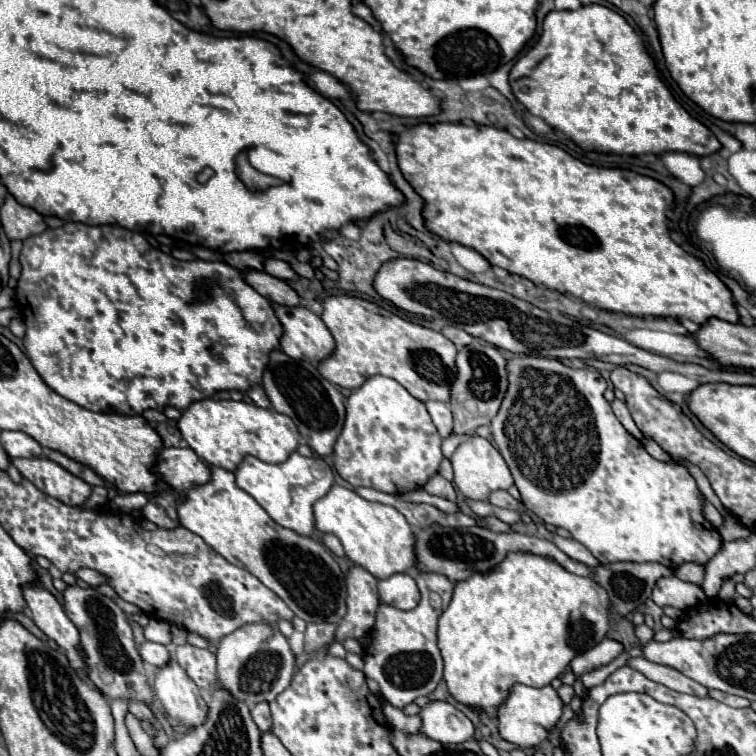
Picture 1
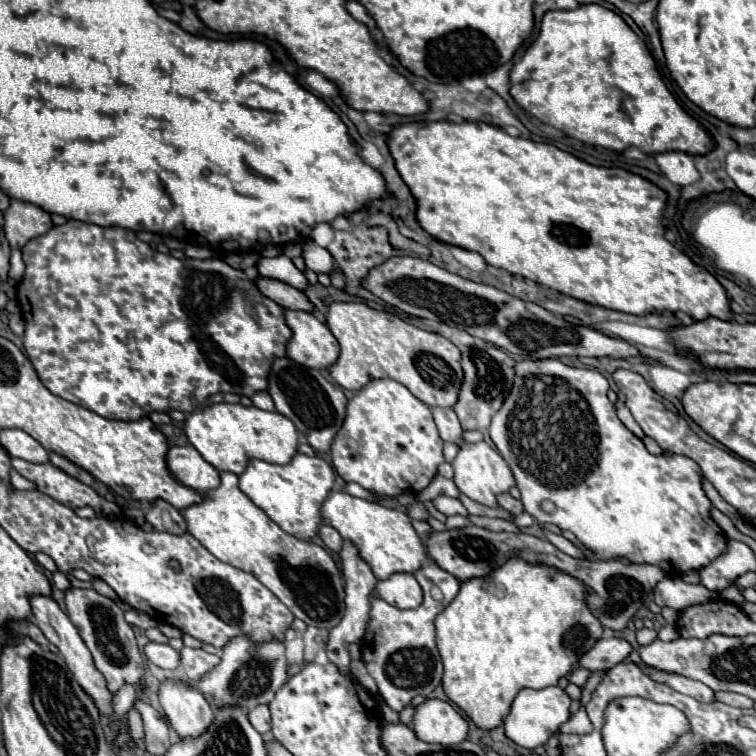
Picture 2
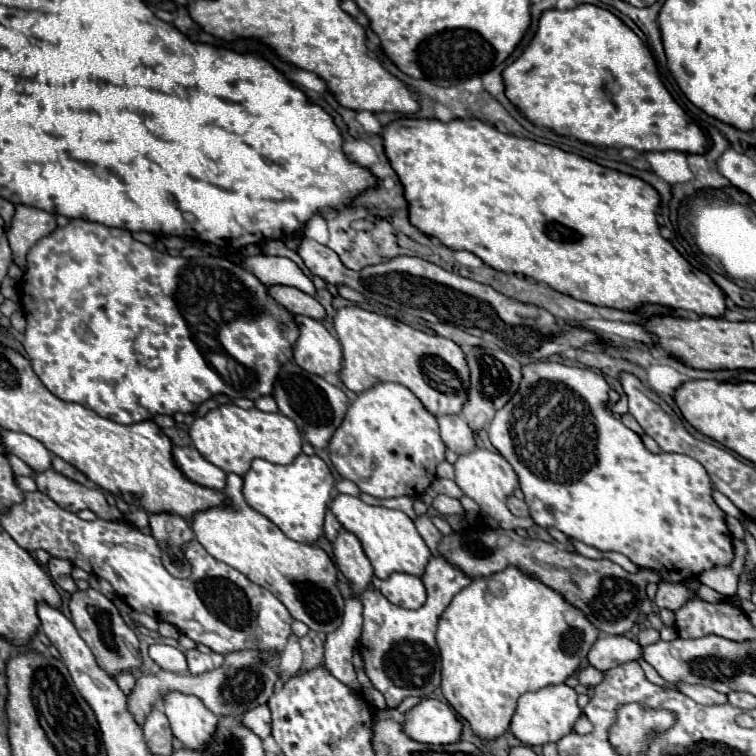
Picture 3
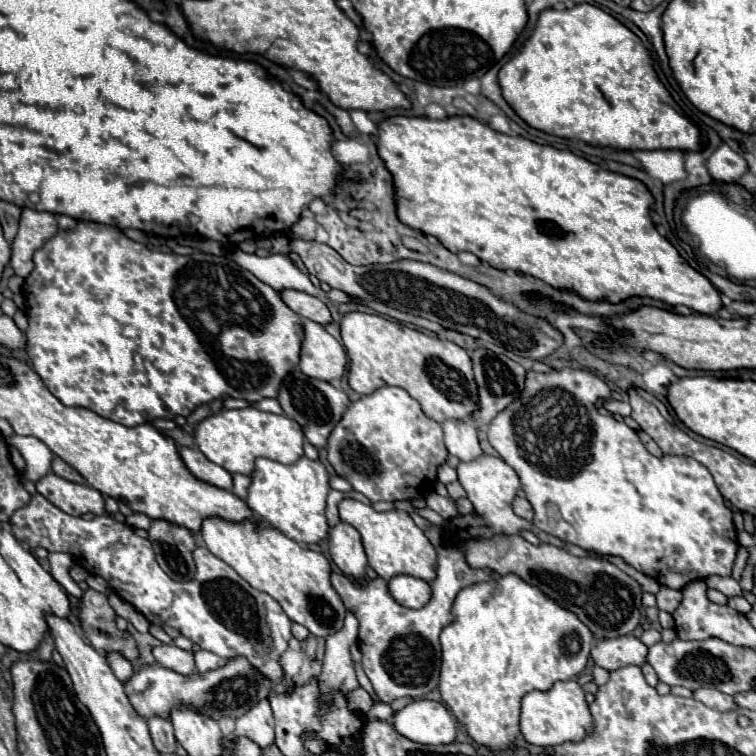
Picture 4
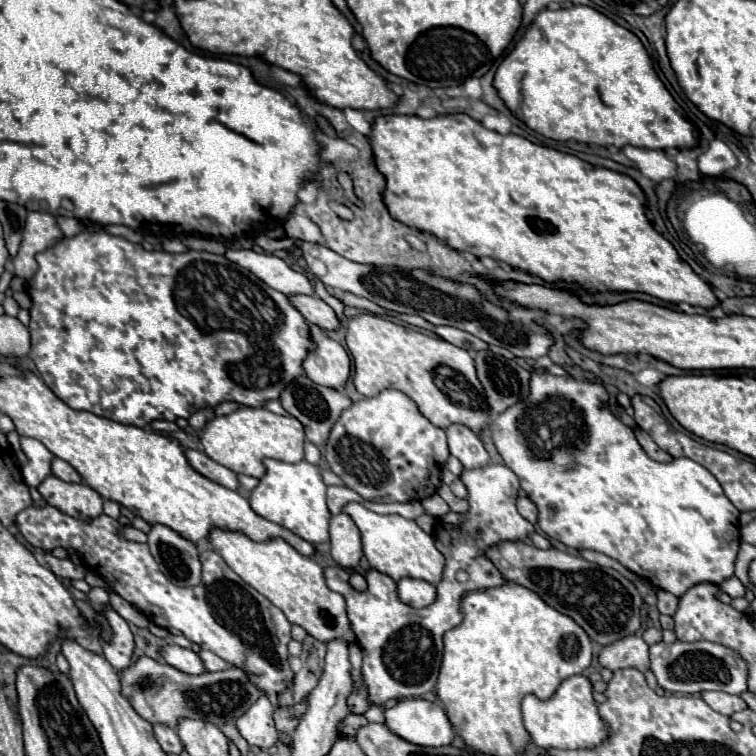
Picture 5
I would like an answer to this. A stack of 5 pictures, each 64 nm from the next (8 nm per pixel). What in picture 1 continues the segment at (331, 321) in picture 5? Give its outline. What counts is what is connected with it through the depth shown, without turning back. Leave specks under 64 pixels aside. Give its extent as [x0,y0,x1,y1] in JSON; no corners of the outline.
[242,270,298,306]

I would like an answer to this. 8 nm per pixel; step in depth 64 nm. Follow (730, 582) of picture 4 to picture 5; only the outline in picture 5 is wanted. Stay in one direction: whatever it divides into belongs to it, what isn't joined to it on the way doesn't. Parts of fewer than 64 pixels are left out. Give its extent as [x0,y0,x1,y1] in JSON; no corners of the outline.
[718,576,744,598]

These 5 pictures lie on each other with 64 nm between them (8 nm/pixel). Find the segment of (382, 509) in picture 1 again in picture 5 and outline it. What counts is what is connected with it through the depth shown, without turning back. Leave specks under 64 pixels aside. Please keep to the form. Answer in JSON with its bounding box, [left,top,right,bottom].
[342,502,444,584]

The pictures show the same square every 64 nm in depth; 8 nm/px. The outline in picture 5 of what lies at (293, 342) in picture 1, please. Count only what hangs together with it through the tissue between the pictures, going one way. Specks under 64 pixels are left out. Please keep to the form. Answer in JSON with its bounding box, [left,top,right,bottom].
[302,324,350,390]

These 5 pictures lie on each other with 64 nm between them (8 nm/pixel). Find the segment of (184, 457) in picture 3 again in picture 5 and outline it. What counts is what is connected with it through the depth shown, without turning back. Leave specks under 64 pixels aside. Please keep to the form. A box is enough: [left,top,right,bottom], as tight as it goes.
[184,450,238,490]

